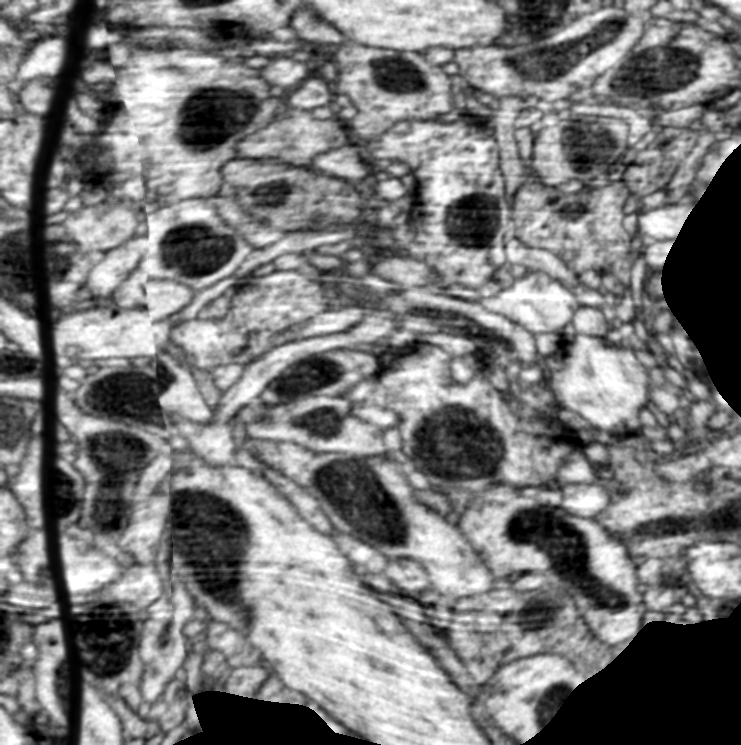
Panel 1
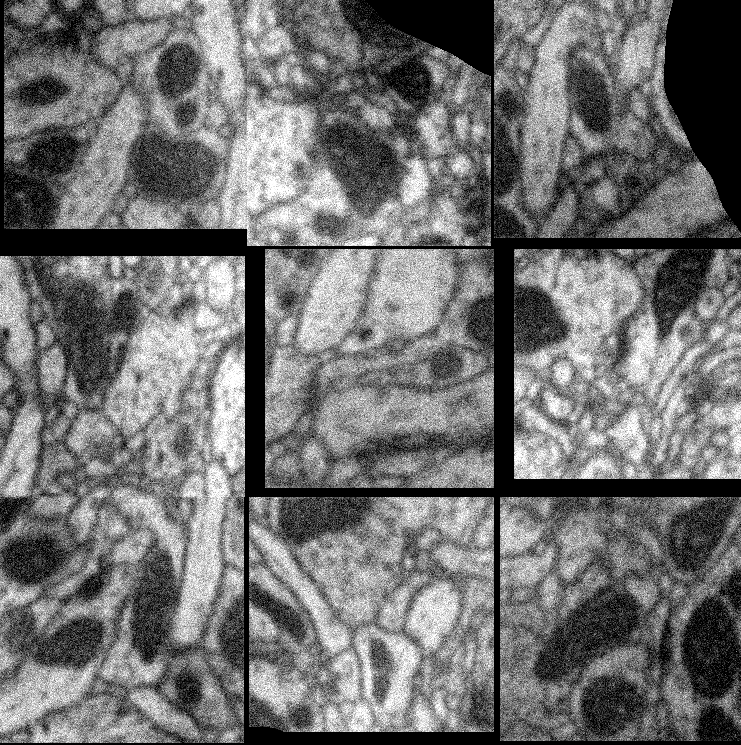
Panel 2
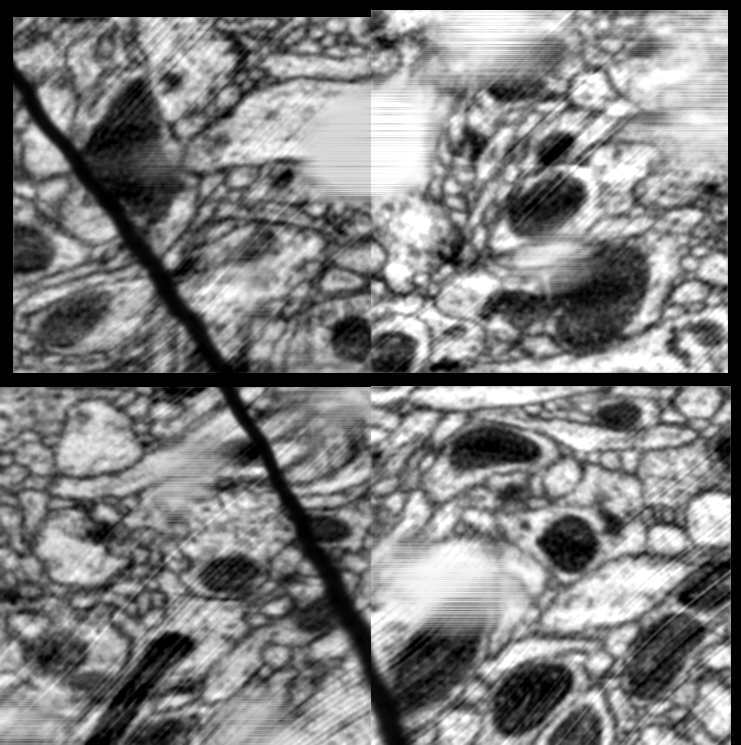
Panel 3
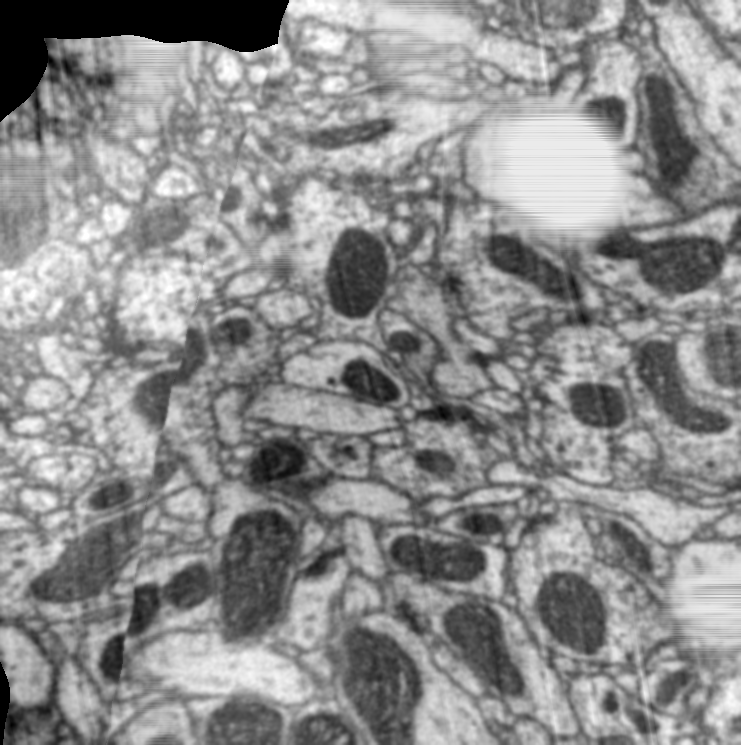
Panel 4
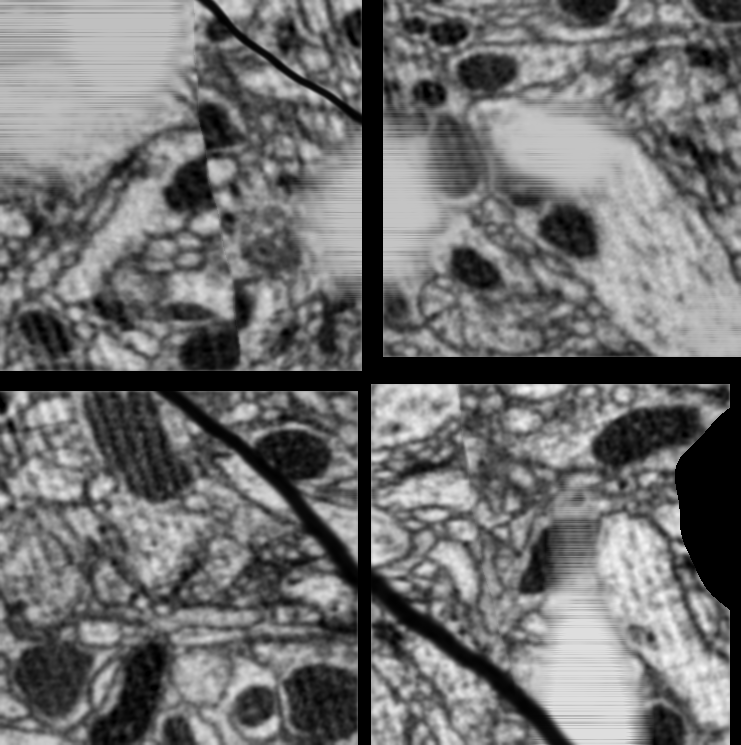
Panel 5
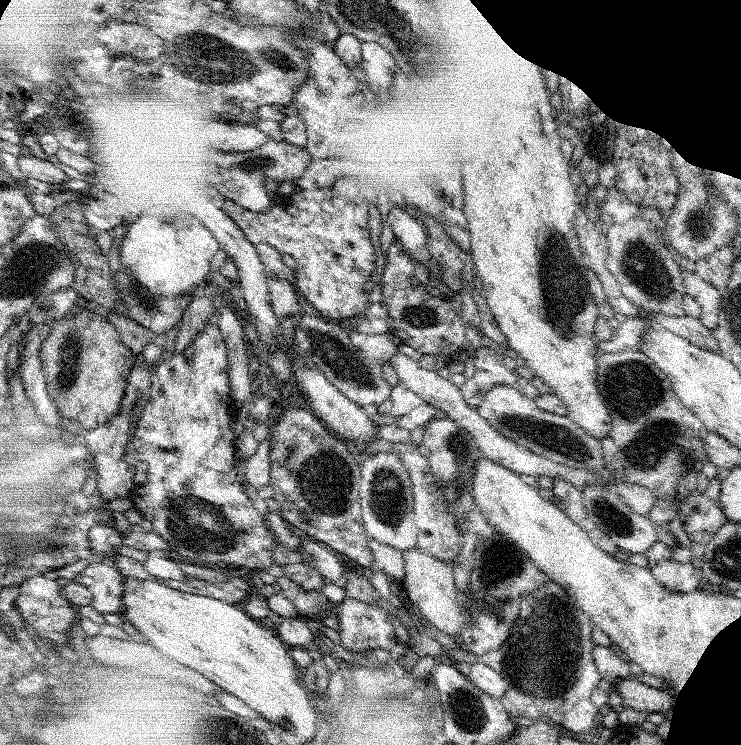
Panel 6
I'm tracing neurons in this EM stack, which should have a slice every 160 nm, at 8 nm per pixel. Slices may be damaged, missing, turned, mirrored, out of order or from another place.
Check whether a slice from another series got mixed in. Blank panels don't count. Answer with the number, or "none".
none

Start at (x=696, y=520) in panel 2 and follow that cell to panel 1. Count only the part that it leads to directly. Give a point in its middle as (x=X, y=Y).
(x=392, y=87)

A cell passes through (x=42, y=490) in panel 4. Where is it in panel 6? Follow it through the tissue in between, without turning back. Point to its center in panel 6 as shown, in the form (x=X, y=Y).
(x=675, y=576)

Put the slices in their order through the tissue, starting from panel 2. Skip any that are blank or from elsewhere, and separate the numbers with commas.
2, 4, 1, 3, 6, 5

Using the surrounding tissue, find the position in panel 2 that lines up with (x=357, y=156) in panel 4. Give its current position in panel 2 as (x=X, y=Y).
(x=642, y=331)

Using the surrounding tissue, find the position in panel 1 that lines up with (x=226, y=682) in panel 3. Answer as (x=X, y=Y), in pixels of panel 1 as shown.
(x=469, y=587)

